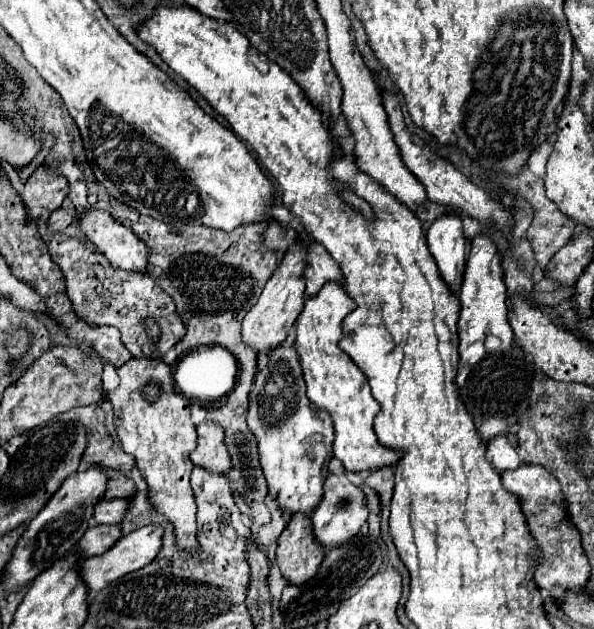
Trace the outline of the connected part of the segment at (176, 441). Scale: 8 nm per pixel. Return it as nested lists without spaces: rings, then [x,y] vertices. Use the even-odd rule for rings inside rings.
[[[133,357],[117,369],[117,375],[121,379],[117,389],[105,394],[105,399],[111,401],[113,406],[117,437],[123,449],[137,459],[137,467],[149,485],[151,505],[175,525],[179,547],[193,551],[197,549],[197,507],[189,485],[193,469],[189,453],[197,445],[197,433],[191,423],[191,401],[185,399],[185,395],[171,391],[175,389],[173,373],[161,357]],[[151,381],[169,385],[169,389],[159,389],[159,397],[155,401],[147,401],[143,397],[143,387]]]

